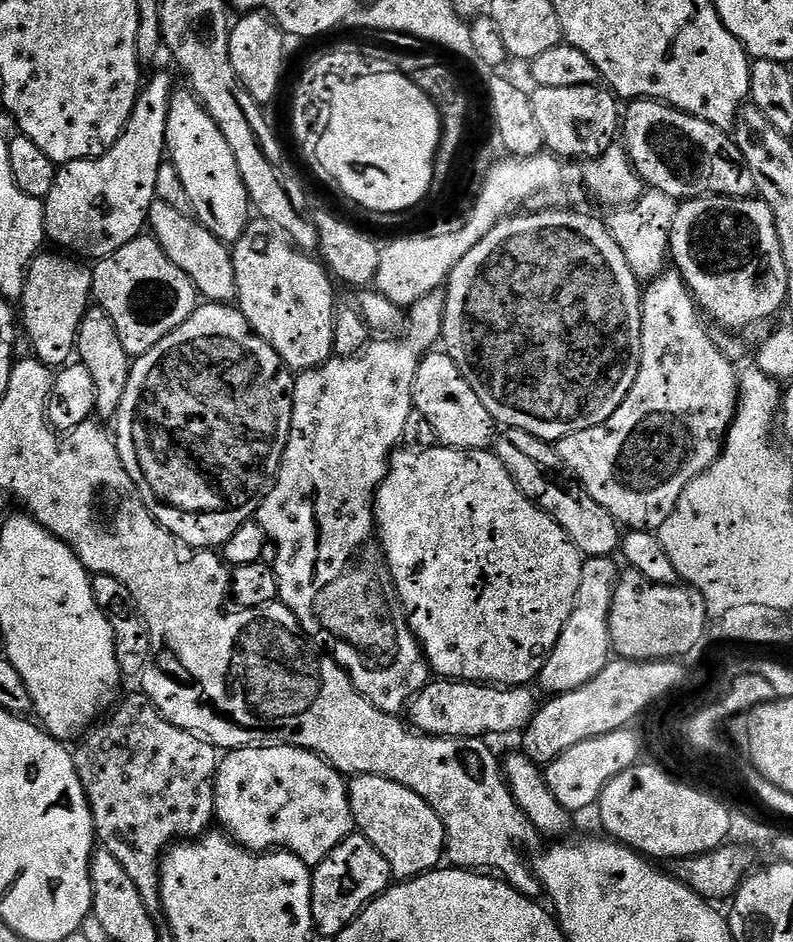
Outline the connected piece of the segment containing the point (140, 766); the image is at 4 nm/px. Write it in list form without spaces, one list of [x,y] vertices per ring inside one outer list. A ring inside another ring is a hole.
[[[143,694],[117,706],[108,732],[112,740],[90,749],[85,764],[78,768],[92,805],[96,838],[126,866],[146,910],[159,919],[163,915],[161,857],[169,846],[183,841],[187,832],[199,838],[213,827],[218,749],[211,740],[171,724]]]

